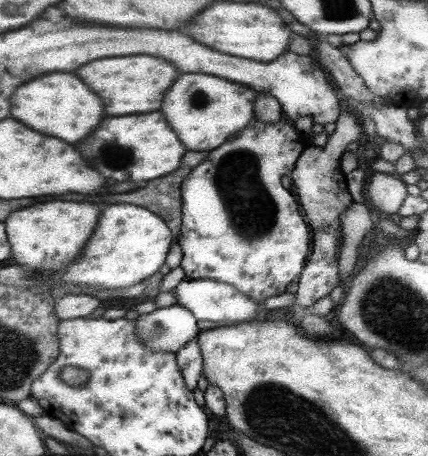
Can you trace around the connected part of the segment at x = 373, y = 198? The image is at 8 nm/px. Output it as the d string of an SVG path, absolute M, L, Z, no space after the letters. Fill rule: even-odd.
M376 172L368 183L368 200L374 209L380 213L394 214L402 208L406 198L406 185L404 181L386 176L386 173Z

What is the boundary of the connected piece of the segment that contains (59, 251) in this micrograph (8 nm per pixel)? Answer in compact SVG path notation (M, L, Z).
M46 202L30 208L22 208L6 220L6 230L10 230L10 242L14 242L14 260L38 270L58 270L68 266L78 258L90 240L96 222L100 218L98 206L90 202Z

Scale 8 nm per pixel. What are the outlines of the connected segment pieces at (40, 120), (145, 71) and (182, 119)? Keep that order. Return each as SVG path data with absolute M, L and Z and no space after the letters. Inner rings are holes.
M56 72L26 82L26 86L14 94L14 118L26 122L26 126L34 126L34 130L42 130L42 134L54 134L72 144L84 140L98 128L104 118L104 108L102 100L84 82L72 74Z
M136 54L136 56L120 56L120 58L100 58L98 62L90 62L90 66L82 66L82 70L76 70L78 78L86 78L102 98L106 98L106 110L110 110L110 116L126 116L126 114L144 114L144 112L156 112L162 106L162 98L166 90L172 86L174 78L178 76L178 70L162 60L152 58L152 55Z
M184 73L174 82L174 90L166 94L166 106L162 106L160 112L174 122L178 138L182 138L190 150L214 150L224 144L230 134L249 128L248 124L256 118L257 93L254 92L242 84L209 74Z

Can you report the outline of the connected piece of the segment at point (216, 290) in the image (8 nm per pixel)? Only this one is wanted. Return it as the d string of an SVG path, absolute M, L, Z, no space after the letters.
M184 279L174 290L177 295L176 303L192 311L198 321L220 322L222 326L230 326L251 322L254 318L260 320L260 316L266 318L262 312L262 305L224 282L215 282L213 279Z

